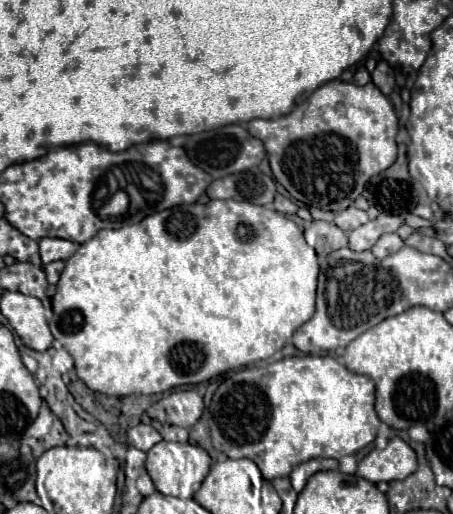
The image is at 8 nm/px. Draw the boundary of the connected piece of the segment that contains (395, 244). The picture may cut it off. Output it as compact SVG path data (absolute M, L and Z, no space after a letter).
M386 233L378 239L378 243L372 247L372 253L378 257L378 259L384 259L386 255L390 253L396 253L404 247L404 241L400 239L398 233Z

